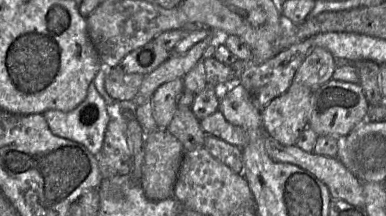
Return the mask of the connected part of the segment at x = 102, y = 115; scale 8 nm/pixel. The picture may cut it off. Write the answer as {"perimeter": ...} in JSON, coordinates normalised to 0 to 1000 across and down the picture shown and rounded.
{"perimeter":[[[238,380],[223,458],[192,509],[122,509],[111,532],[135,620],[212,667],[241,718],[262,699],[277,579],[295,537]]]}

